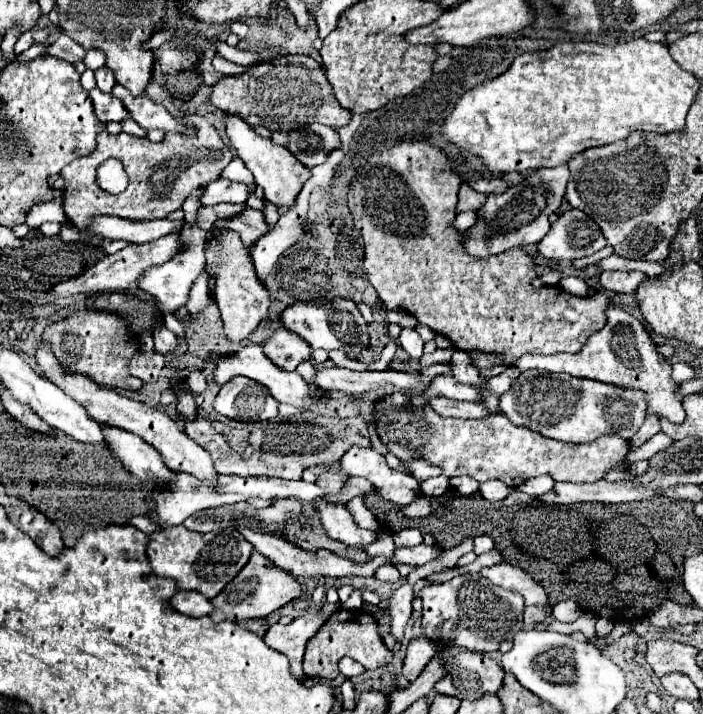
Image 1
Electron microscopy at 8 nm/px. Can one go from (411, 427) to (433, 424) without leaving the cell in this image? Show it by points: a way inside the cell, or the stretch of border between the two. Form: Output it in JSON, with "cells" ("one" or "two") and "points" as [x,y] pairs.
{"cells":"one","points":[[421,433]]}

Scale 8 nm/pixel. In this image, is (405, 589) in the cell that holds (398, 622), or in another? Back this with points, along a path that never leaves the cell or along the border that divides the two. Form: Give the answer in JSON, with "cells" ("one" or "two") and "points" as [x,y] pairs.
{"cells":"one","points":[[396,612]]}

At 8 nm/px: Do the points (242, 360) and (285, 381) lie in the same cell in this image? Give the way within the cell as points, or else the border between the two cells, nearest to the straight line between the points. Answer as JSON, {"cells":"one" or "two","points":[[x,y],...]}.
{"cells":"one","points":[[264,371]]}

